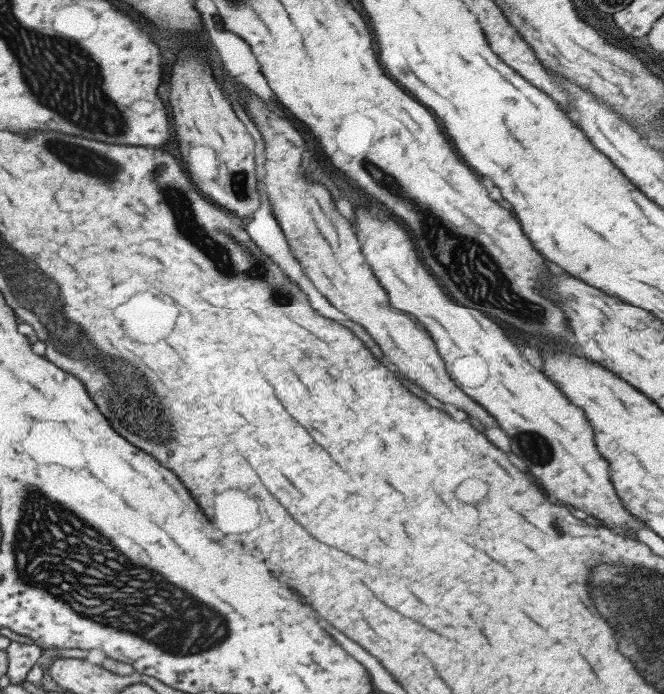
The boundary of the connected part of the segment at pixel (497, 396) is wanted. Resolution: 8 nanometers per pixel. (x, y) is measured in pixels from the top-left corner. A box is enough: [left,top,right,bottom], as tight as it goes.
[353,208,631,536]

